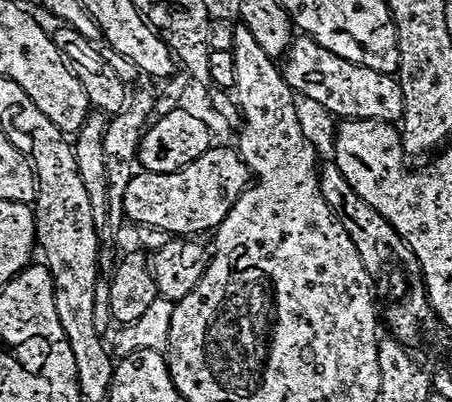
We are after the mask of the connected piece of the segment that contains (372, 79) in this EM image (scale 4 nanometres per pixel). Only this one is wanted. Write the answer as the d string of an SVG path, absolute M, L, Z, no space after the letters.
M304 34L294 35L283 57L285 81L294 93L313 98L337 118L400 121L405 107L396 75L347 62Z

